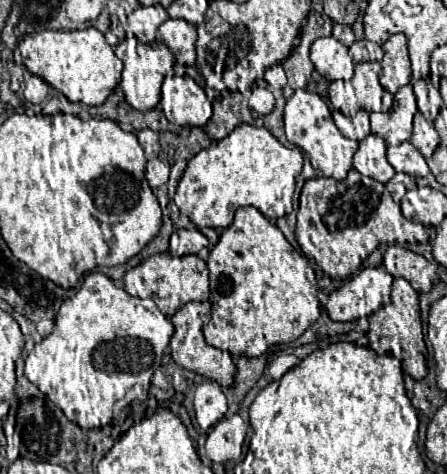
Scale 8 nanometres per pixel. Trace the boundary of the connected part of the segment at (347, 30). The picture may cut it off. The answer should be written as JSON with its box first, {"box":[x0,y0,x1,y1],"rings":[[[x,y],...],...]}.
{"box":[333,24,355,46],"rings":[[[333,24],[333,38],[339,40],[339,42],[343,42],[345,46],[351,46],[355,42],[353,28],[345,26],[345,24]]]}

